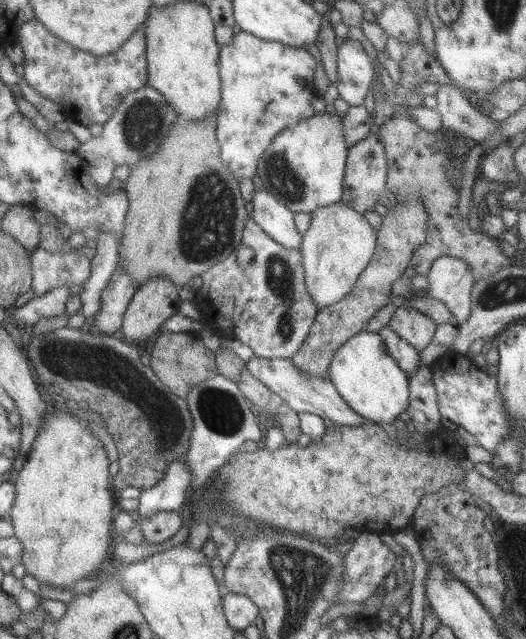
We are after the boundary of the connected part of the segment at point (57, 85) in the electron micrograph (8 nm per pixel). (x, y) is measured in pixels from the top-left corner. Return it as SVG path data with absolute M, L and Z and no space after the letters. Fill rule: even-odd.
M35 18L19 24L17 38L17 44L23 52L22 79L39 95L58 103L60 112L67 121L71 120L81 125L103 125L113 115L126 92L135 91L139 86L146 85L146 41L141 28L135 30L115 51L102 56L76 50L47 31L47 28Z

